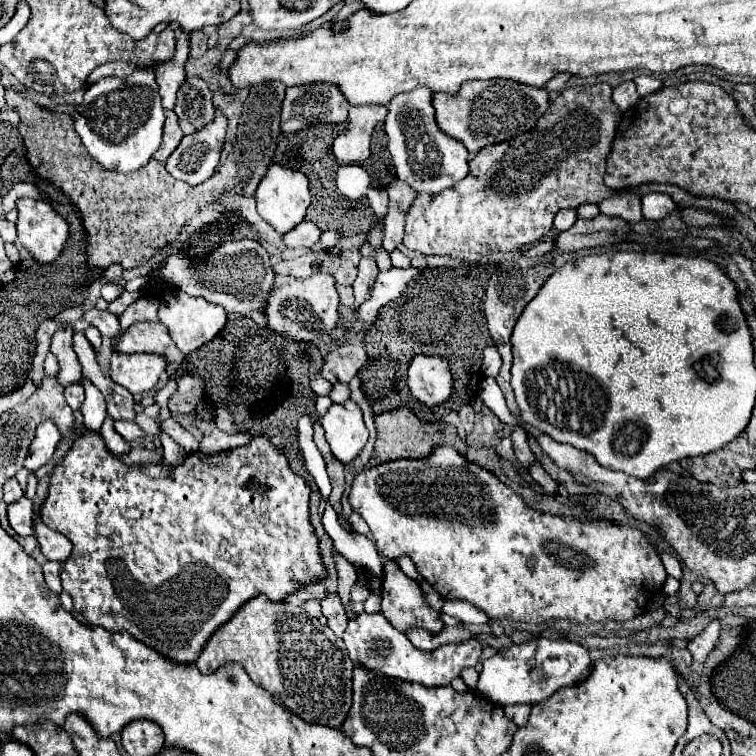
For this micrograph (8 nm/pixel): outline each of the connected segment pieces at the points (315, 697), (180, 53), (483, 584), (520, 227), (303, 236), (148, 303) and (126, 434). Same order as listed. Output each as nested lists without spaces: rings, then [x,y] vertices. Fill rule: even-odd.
[[[262,595],[250,599],[210,637],[196,667],[200,673],[214,673],[226,663],[240,663],[256,685],[280,697],[286,709],[308,723],[340,729],[352,707],[354,663],[344,641],[302,607],[274,603]]]
[[[176,29],[176,53],[174,53],[174,57],[170,61],[158,63],[154,67],[156,83],[160,89],[164,109],[174,109],[178,85],[182,85],[182,81],[186,79],[186,71],[184,71],[186,59],[188,59],[188,35],[180,29]]]
[[[442,447],[426,459],[398,459],[360,471],[348,501],[352,511],[358,511],[368,523],[384,557],[408,555],[444,599],[468,601],[490,619],[544,623],[564,617],[584,625],[608,619],[628,621],[646,613],[646,603],[662,591],[666,581],[660,553],[640,529],[606,519],[580,521],[534,511],[492,473],[468,463],[450,447]]]
[[[596,83],[596,85],[584,85],[584,87],[568,87],[564,89],[562,93],[562,101],[552,101],[550,109],[538,119],[536,127],[530,131],[530,135],[518,135],[514,137],[514,141],[502,141],[502,143],[494,143],[494,145],[488,145],[484,147],[472,161],[470,161],[470,171],[468,175],[458,181],[458,185],[438,193],[438,195],[418,195],[416,201],[410,205],[410,211],[406,213],[406,235],[404,235],[404,245],[416,253],[424,253],[424,255],[448,255],[452,259],[460,259],[460,261],[466,261],[466,263],[474,263],[474,261],[480,261],[484,255],[488,253],[494,253],[494,251],[512,251],[512,249],[518,249],[526,243],[536,243],[538,239],[542,239],[550,229],[552,229],[552,221],[554,221],[554,215],[560,211],[560,209],[566,209],[566,207],[578,207],[582,203],[600,203],[602,199],[606,197],[612,197],[616,191],[610,191],[606,185],[604,185],[604,173],[606,173],[606,153],[610,153],[610,145],[612,145],[612,139],[616,135],[616,127],[620,123],[620,117],[622,117],[622,111],[614,105],[612,101],[612,87],[608,83]]]
[[[304,221],[302,225],[298,225],[298,229],[292,229],[290,233],[286,233],[284,237],[284,243],[288,247],[314,247],[320,239],[322,231],[310,223],[310,221]]]
[[[142,297],[131,305],[120,316],[120,330],[117,336],[120,336],[125,329],[137,321],[159,322],[158,308],[160,300],[153,297]]]
[[[114,421],[114,429],[130,443],[130,441],[142,441],[144,433],[134,421]]]

